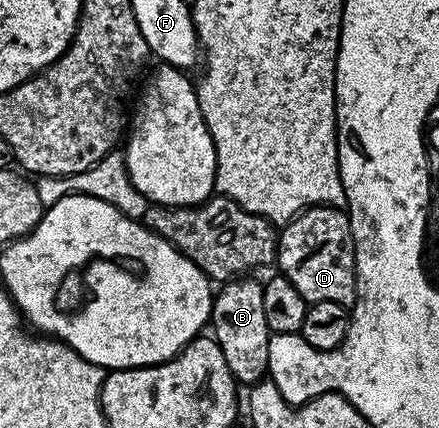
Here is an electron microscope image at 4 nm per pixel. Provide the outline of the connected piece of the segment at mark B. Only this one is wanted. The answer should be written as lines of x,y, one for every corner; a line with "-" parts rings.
240,277
231,280
229,283
222,284
214,292
211,301
211,322
210,330
213,337
218,341
221,353
225,353
225,365
229,365
229,373
235,378
236,384
250,385
260,383
268,374
269,365
269,345
267,340
269,332
265,325
265,304
263,301
263,283
260,280
251,279
255,277

